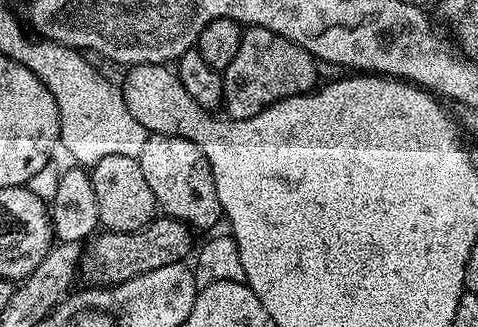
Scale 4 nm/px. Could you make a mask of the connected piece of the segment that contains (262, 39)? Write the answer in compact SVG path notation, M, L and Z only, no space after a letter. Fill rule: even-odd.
M246 27L241 34L239 54L235 54L231 66L223 69L224 111L229 111L228 119L243 122L280 100L312 92L316 85L313 83L319 80L318 69L318 61L303 46L266 28Z

